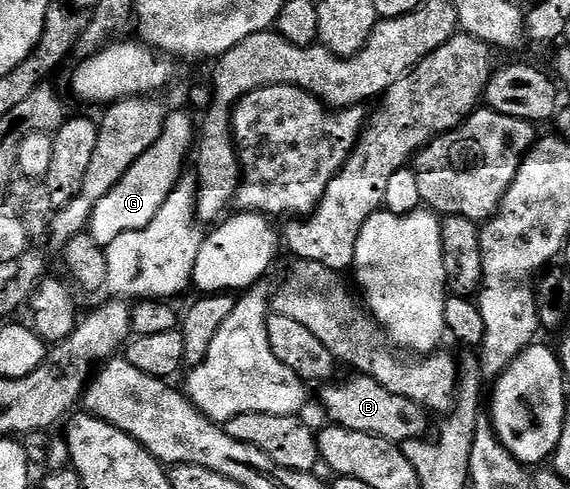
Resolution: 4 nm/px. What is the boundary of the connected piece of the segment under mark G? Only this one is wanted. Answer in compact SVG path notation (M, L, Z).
M183 112L168 113L163 132L155 142L128 169L119 182L92 210L88 233L100 246L110 246L119 236L131 231L145 230L159 214L167 196L176 189L183 176L183 164L195 142L195 122Z

